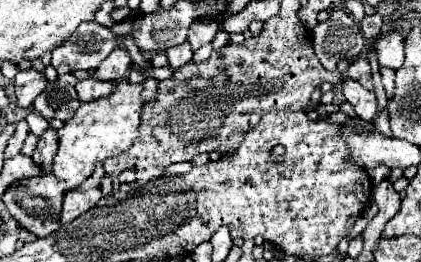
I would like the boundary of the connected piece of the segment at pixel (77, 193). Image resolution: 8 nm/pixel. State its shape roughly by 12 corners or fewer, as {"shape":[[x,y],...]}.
{"shape":[[98,164],[82,186],[64,194],[60,224],[72,222],[102,198]]}

